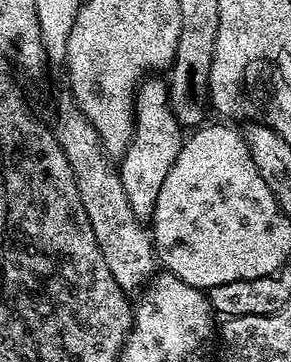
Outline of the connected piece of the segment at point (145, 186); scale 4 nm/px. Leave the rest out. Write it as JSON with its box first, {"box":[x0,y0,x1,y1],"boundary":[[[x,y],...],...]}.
{"box":[119,78,183,222],"boundary":[[[161,78],[142,80],[137,87],[137,102],[133,107],[133,137],[125,155],[119,160],[127,203],[142,222],[152,217],[155,198],[159,198],[159,190],[167,179],[167,170],[171,170],[171,166],[175,166],[175,158],[179,158],[182,143],[183,129],[171,110],[168,83]]]}

